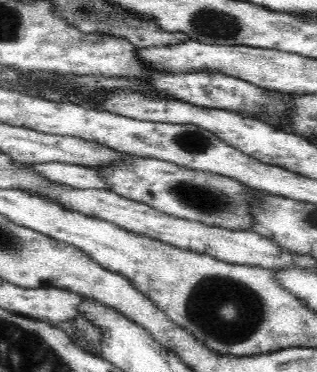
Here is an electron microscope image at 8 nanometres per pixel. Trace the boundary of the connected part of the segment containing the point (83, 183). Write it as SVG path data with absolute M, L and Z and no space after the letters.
M33 163L31 169L39 171L43 177L47 177L54 183L63 183L76 189L106 189L104 178L94 170L83 165L72 165L68 163Z

